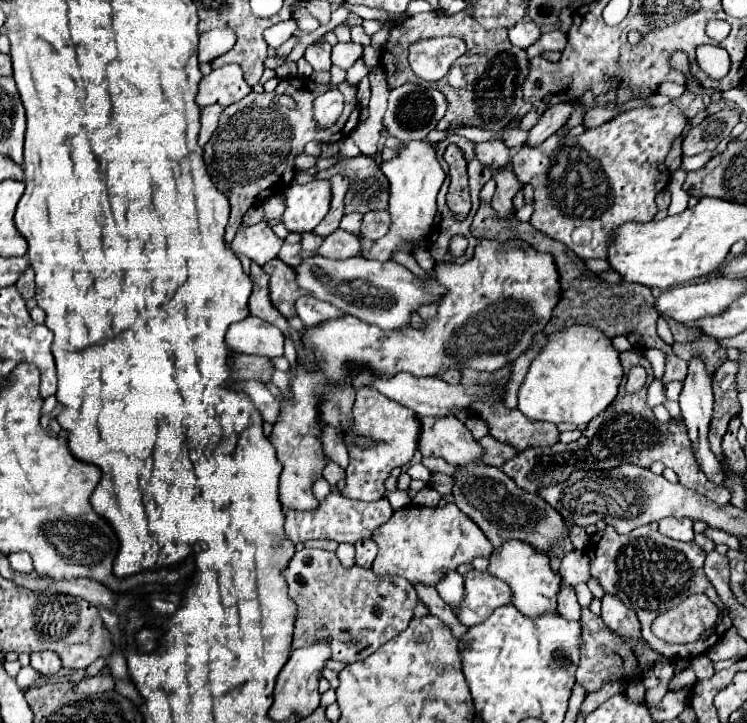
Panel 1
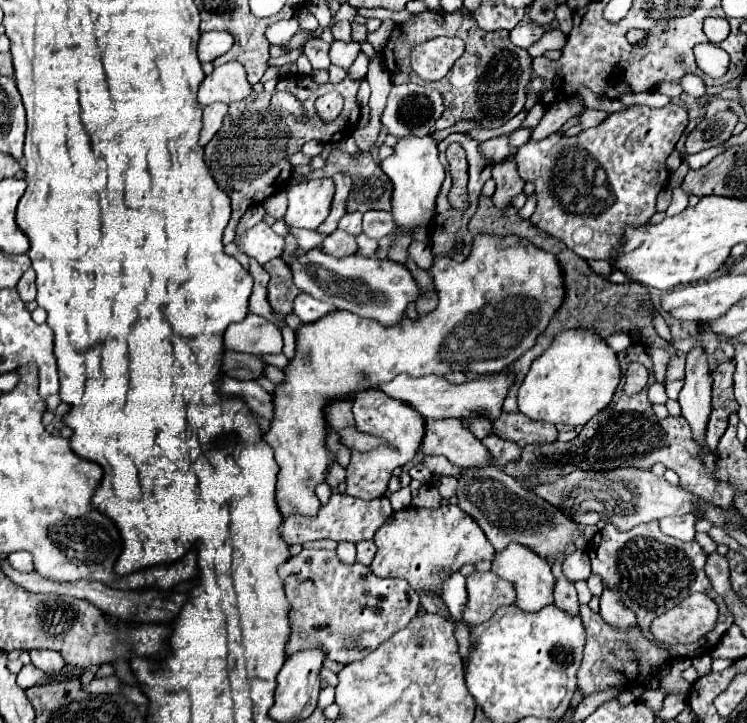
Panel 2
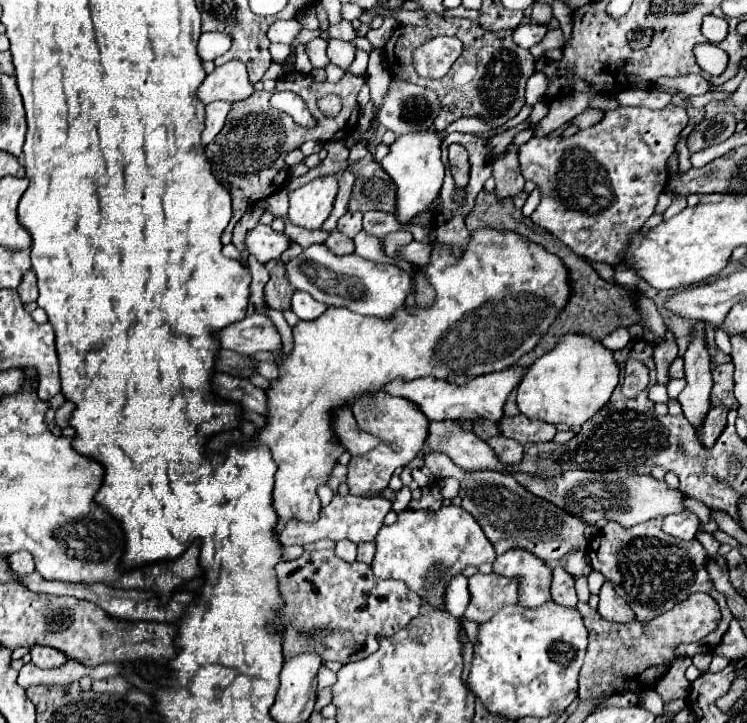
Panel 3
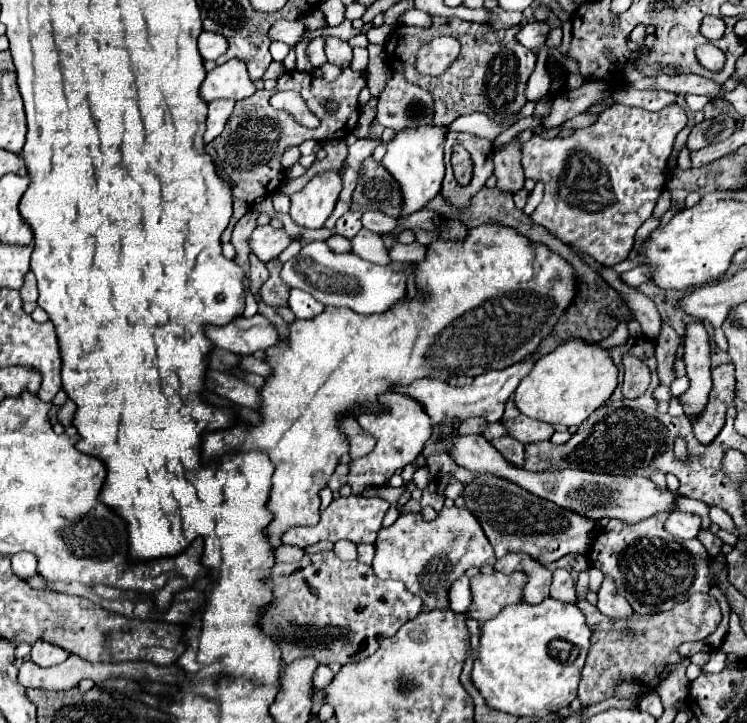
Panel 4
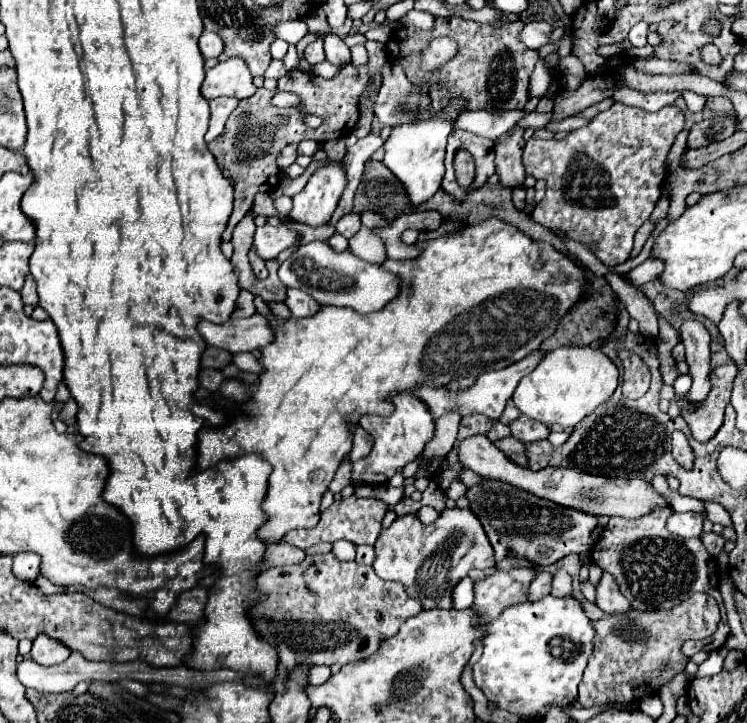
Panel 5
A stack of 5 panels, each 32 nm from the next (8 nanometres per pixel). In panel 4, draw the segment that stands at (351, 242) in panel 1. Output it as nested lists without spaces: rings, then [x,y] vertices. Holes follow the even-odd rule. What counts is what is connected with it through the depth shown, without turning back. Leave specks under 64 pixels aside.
[[[332,234],[332,236],[326,240],[326,244],[328,244],[334,252],[348,252],[348,250],[350,250],[350,240],[344,238],[344,236],[340,236],[340,234]]]

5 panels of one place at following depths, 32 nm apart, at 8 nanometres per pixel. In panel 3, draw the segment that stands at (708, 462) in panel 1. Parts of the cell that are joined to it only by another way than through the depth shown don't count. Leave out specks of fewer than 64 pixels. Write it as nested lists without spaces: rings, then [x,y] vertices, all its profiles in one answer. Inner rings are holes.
[[[696,322],[692,326],[692,338],[688,350],[684,352],[686,364],[686,388],[678,396],[678,402],[684,410],[684,416],[692,426],[698,426],[704,412],[708,412],[710,390],[712,390],[712,374],[710,374],[710,354],[706,346],[704,322]]]

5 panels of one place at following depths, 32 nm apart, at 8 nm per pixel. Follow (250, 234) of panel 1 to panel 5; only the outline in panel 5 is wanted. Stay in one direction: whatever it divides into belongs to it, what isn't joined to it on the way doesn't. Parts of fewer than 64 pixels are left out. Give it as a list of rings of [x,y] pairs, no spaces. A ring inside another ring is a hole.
[[[281,222],[276,227],[265,224],[256,228],[256,234],[254,234],[254,246],[264,260],[276,258],[282,250],[294,246],[298,240],[300,240],[298,232],[292,230],[288,222]]]

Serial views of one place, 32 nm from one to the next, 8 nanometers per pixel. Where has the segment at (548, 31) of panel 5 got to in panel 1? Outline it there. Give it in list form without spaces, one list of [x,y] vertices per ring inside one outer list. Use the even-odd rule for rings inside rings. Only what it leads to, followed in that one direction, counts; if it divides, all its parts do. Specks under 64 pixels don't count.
[[[518,22],[514,28],[508,30],[510,42],[518,48],[528,48],[530,44],[534,44],[540,38],[540,34],[542,34],[542,30],[532,22]]]

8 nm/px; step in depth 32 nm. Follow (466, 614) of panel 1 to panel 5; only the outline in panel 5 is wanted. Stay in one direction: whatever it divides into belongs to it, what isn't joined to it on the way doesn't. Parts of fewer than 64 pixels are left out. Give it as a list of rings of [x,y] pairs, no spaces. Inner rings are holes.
[[[512,568],[508,572],[496,570],[492,576],[486,576],[484,580],[476,580],[474,608],[484,616],[484,620],[496,620],[506,608],[528,602],[528,588],[530,588],[534,576],[536,576],[534,568]]]

